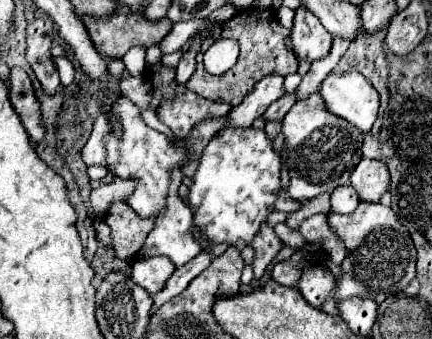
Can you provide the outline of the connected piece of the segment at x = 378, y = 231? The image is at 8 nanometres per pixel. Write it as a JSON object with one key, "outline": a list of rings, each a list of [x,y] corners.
{"outline":[[[359,202],[357,210],[351,214],[335,214],[327,216],[327,224],[333,234],[337,234],[345,246],[347,256],[341,262],[341,278],[337,280],[337,288],[333,292],[335,300],[361,296],[371,298],[381,304],[385,298],[393,296],[407,288],[407,284],[415,278],[415,246],[407,228],[397,220],[391,208],[383,204]]]}

